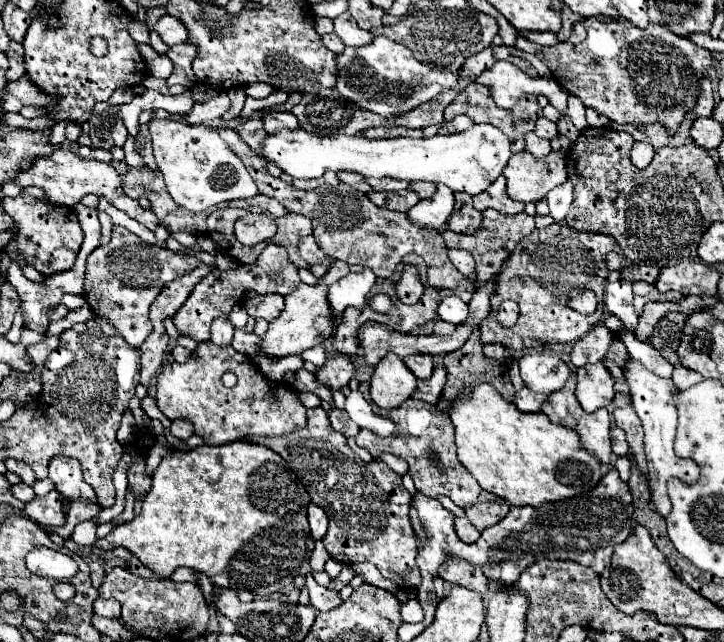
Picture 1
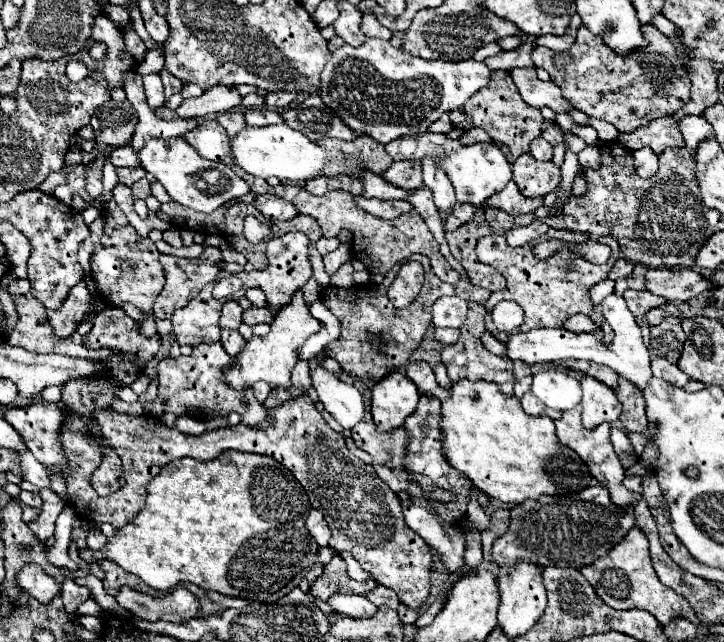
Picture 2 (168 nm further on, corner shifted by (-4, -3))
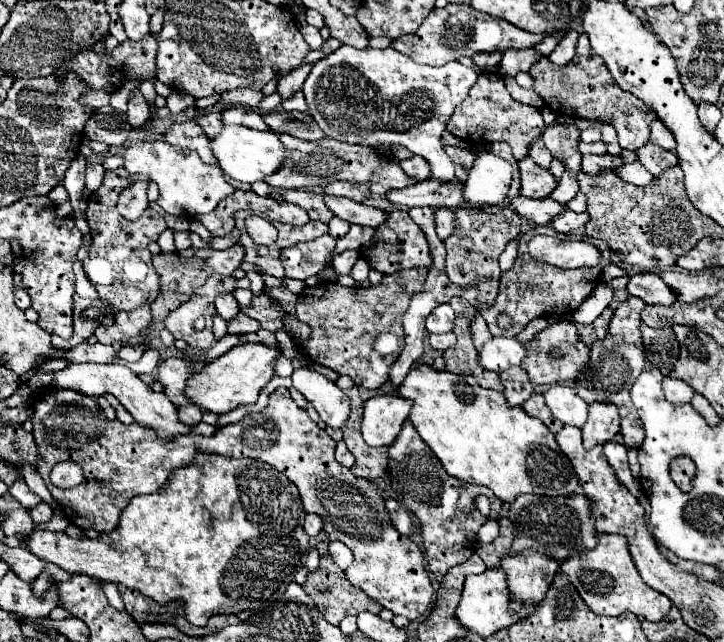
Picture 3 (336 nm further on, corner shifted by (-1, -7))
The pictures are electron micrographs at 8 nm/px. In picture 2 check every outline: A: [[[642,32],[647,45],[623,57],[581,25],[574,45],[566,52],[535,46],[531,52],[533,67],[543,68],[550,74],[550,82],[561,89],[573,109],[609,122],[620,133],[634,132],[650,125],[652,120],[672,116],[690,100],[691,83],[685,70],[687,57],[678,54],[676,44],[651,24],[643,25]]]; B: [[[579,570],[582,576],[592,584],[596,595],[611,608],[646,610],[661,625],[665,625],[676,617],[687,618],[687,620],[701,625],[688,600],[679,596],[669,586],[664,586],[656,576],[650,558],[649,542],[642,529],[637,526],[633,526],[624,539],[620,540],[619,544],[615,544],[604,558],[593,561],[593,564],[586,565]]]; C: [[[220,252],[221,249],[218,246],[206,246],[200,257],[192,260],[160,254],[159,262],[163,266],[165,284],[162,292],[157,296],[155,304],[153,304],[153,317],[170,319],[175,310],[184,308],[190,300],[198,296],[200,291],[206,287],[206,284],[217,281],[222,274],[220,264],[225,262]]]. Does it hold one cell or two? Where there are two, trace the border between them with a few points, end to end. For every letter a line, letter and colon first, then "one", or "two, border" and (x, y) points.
A: one
B: one
C: one

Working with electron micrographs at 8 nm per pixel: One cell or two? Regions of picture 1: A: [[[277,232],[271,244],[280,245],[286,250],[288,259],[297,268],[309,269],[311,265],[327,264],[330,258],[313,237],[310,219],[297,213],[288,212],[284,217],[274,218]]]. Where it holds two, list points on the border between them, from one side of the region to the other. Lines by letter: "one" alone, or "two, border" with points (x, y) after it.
A: two, border (312, 235), (302, 236), (298, 241), (296, 250), (310, 265)

